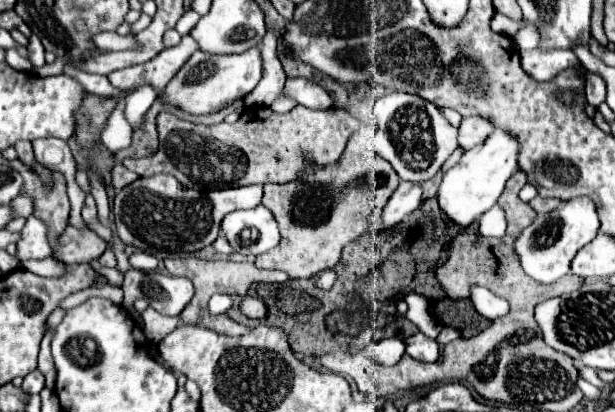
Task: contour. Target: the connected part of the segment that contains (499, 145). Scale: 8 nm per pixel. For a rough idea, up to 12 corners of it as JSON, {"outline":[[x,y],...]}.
{"outline":[[494,128],[438,188],[458,226],[490,210],[518,170],[518,140]]}

